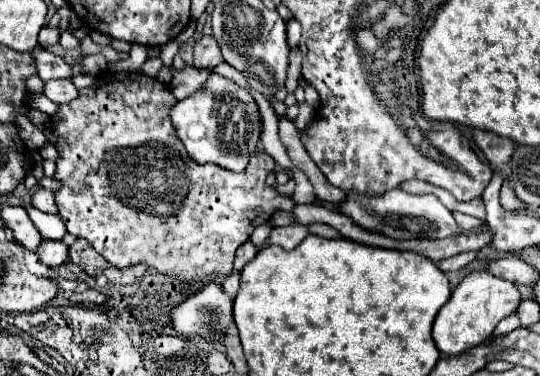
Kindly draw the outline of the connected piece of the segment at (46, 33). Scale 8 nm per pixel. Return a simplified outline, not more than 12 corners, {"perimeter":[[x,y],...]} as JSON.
{"perimeter":[[51,26],[39,32],[39,46],[59,44],[61,32]]}

